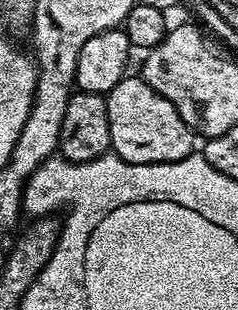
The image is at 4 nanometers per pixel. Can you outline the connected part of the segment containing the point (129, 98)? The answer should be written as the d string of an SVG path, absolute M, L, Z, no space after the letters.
M127 76L105 95L110 147L113 153L132 164L175 162L187 158L195 149L195 135L184 124L180 112L164 96L157 94L141 76Z

